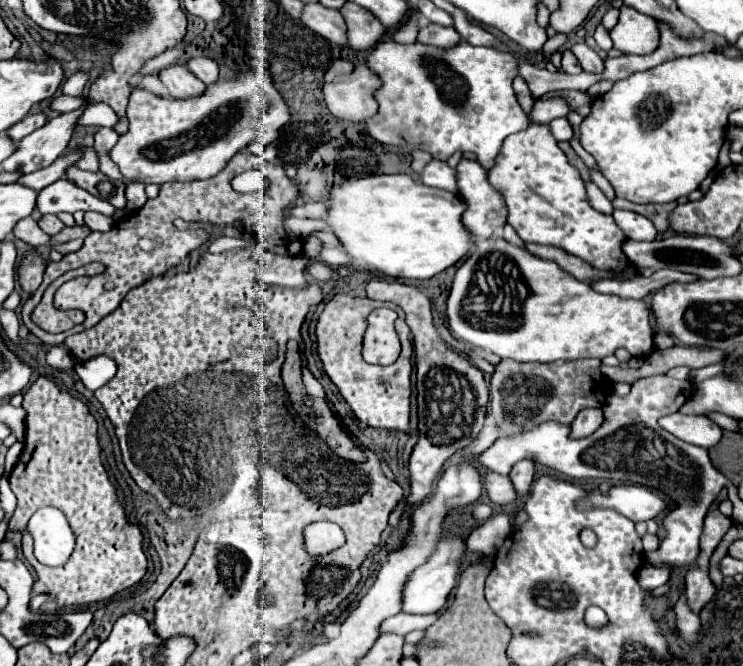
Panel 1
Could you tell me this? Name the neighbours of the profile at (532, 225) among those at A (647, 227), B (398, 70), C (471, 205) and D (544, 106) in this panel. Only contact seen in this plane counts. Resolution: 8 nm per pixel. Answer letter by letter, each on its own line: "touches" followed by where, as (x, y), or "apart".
A: touches (619, 226)
B: touches (503, 141)
C: touches (498, 193)
D: touches (539, 122)

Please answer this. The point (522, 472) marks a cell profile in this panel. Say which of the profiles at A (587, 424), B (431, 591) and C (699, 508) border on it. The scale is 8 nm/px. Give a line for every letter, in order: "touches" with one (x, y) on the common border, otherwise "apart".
A: apart
B: apart
C: touches (521, 461)

